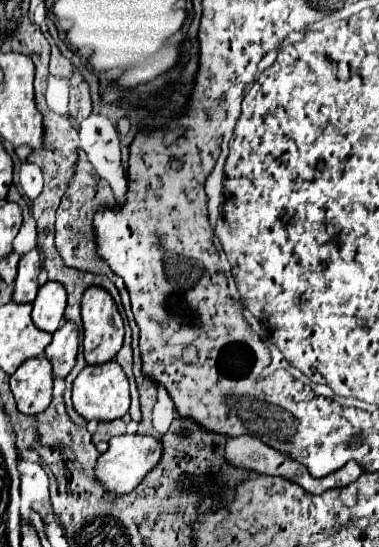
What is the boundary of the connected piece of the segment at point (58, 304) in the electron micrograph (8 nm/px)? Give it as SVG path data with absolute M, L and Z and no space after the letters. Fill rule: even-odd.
M47 282L39 288L39 294L33 302L33 324L39 330L45 330L53 334L63 324L63 312L65 312L67 294L61 284Z

